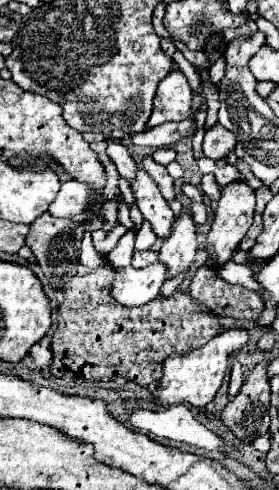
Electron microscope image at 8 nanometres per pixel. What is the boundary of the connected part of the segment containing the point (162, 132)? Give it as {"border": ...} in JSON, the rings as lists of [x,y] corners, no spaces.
{"border":[[[185,119],[181,123],[167,123],[159,127],[151,127],[143,133],[133,133],[129,135],[133,145],[143,145],[143,147],[165,147],[165,145],[175,145],[179,139],[193,135],[195,133],[195,123]]]}

